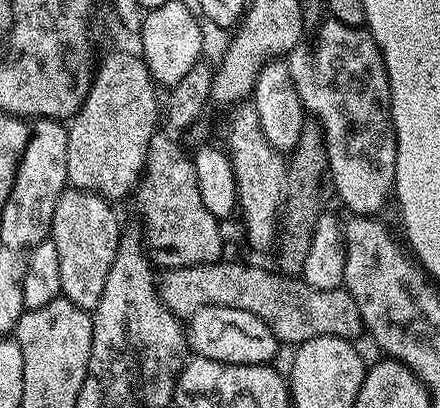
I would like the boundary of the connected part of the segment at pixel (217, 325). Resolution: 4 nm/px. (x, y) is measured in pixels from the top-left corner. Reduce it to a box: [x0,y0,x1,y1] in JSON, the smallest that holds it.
[188,306,278,366]

